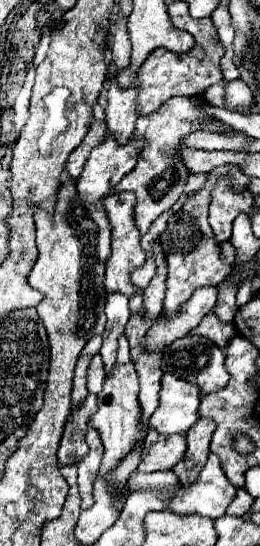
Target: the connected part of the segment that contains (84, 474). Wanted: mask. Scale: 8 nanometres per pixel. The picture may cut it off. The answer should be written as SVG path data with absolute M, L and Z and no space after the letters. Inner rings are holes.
M88 425L86 431L86 445L88 445L88 455L80 457L78 465L78 487L80 487L80 497L82 497L82 507L90 507L92 505L92 481L98 473L104 449L102 449L102 441L100 441L100 433Z

